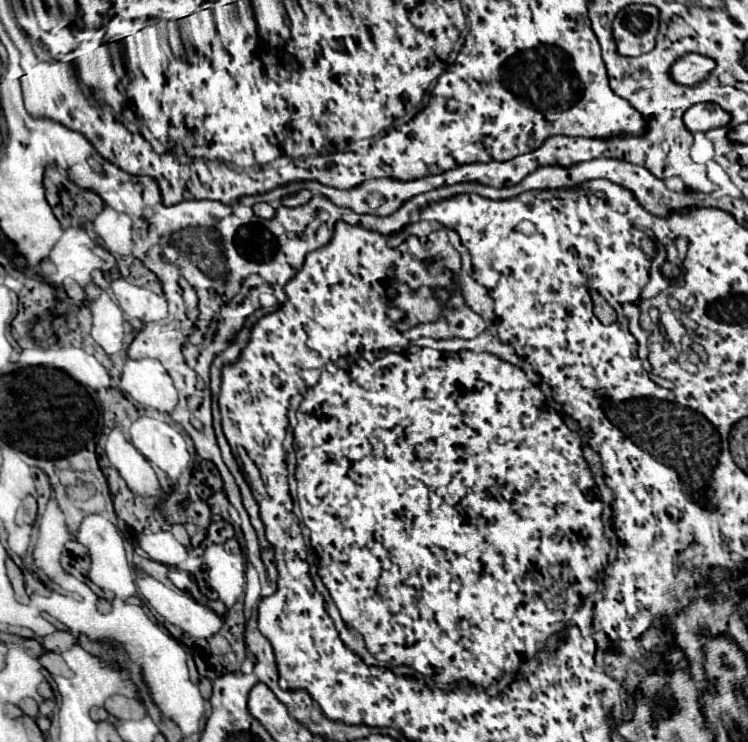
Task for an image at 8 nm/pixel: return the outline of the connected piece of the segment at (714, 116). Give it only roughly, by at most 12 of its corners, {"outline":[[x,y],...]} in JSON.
{"outline":[[714,102],[692,106],[684,114],[690,132],[728,126],[730,114]]}

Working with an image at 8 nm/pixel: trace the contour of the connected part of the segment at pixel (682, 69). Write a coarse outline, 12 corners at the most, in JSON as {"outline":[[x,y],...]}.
{"outline":[[686,54],[670,68],[674,82],[692,86],[710,76],[716,62]]}

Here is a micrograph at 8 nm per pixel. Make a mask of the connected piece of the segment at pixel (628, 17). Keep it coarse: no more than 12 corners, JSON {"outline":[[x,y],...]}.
{"outline":[[630,4],[616,14],[618,52],[640,56],[656,46],[660,10]]}

